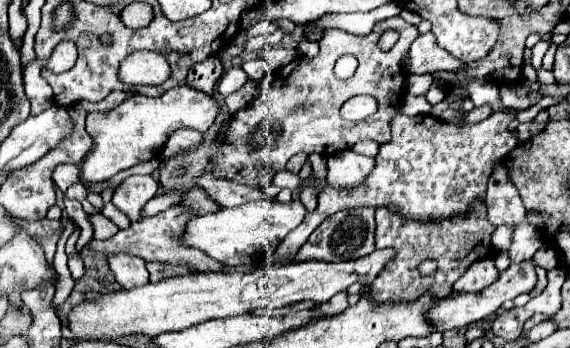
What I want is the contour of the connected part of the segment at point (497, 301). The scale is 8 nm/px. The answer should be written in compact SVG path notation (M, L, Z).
M526 260L522 264L510 264L510 268L506 272L502 272L498 276L498 280L494 284L490 284L486 290L478 292L478 294L450 294L444 300L440 300L436 306L432 306L426 314L428 322L434 326L436 332L446 332L446 330L454 330L454 328L464 328L470 326L474 322L486 320L490 314L494 314L506 300L514 300L518 294L530 292L536 286L536 272L534 272L534 264L532 260Z

